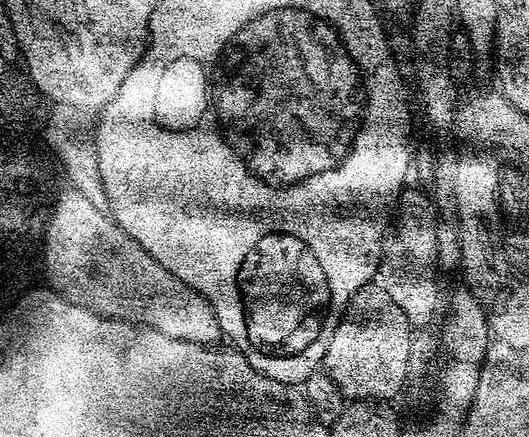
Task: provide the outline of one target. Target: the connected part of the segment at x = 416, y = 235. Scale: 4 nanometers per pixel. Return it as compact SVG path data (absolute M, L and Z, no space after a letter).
M404 191L401 196L403 205L399 208L399 217L395 220L395 229L390 229L384 239L383 250L377 265L377 276L383 285L385 294L401 306L405 318L413 326L427 324L435 316L435 306L439 296L435 286L435 268L439 264L437 250L437 219L432 205L419 192Z

